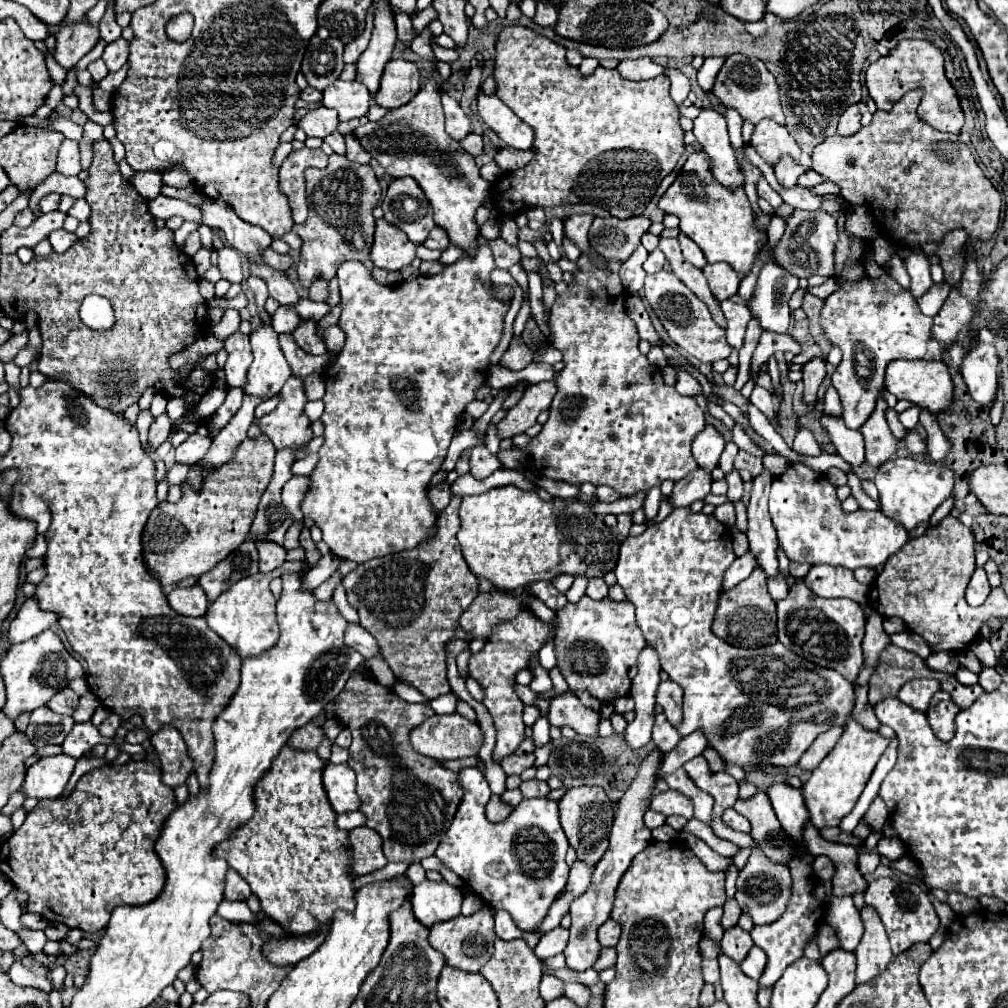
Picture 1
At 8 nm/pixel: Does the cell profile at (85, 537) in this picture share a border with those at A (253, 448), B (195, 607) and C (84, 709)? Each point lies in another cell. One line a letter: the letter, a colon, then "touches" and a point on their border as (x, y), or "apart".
A: touches (142, 551)
B: touches (178, 612)
C: touches (95, 696)

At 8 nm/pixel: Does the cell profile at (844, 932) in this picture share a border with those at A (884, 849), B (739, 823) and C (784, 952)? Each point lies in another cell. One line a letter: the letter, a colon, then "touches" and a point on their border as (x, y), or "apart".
A: apart
B: apart
C: touches (825, 911)

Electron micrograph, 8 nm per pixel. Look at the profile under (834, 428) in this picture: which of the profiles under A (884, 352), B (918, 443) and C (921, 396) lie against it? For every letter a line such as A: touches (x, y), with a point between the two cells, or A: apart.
A: touches (846, 424)
B: apart
C: apart

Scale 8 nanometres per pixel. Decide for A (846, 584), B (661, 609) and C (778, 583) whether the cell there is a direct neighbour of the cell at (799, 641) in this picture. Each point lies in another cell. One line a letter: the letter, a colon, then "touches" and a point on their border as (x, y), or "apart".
A: touches (828, 597)
B: touches (838, 673)
C: touches (785, 597)

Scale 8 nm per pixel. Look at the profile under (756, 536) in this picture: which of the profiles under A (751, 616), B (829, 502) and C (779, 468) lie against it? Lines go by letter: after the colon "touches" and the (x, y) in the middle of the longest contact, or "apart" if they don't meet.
A: touches (762, 570)
B: touches (770, 516)
C: touches (769, 472)

